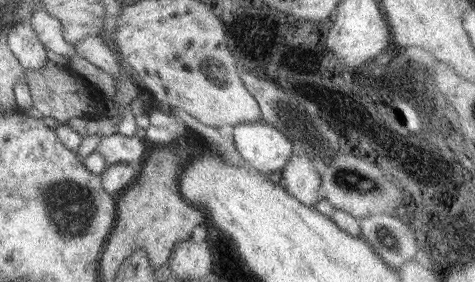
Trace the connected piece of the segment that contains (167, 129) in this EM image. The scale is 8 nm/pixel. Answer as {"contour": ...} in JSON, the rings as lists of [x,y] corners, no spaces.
{"contour":[[[160,108],[153,110],[148,116],[150,124],[145,129],[145,136],[155,144],[169,145],[175,138],[183,136],[187,130],[183,121],[171,113],[165,114]]]}

